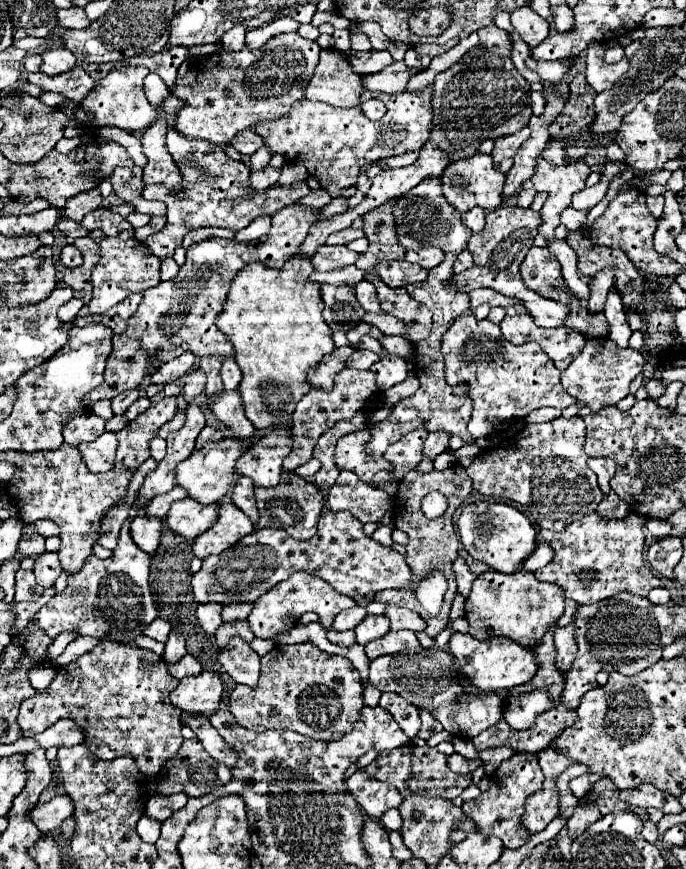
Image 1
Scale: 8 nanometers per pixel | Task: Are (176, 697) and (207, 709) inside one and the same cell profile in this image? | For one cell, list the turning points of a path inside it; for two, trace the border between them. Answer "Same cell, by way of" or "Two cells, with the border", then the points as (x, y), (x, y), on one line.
Same cell, by way of (192, 705)

